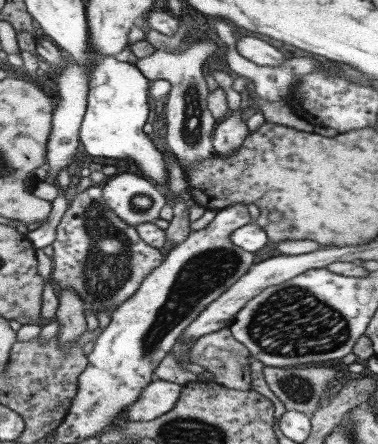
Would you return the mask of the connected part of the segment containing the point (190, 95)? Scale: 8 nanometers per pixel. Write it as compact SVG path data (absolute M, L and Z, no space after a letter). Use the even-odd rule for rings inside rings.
M202 39L191 44L184 43L178 51L166 52L155 49L149 56L139 58L135 64L136 68L149 81L165 79L170 83L164 105L164 115L167 121L165 143L180 167L186 167L189 163L196 163L196 161L203 161L215 152L211 136L216 124L206 106L208 90L203 80L201 65L207 61L207 57L215 54L217 48L215 41Z

